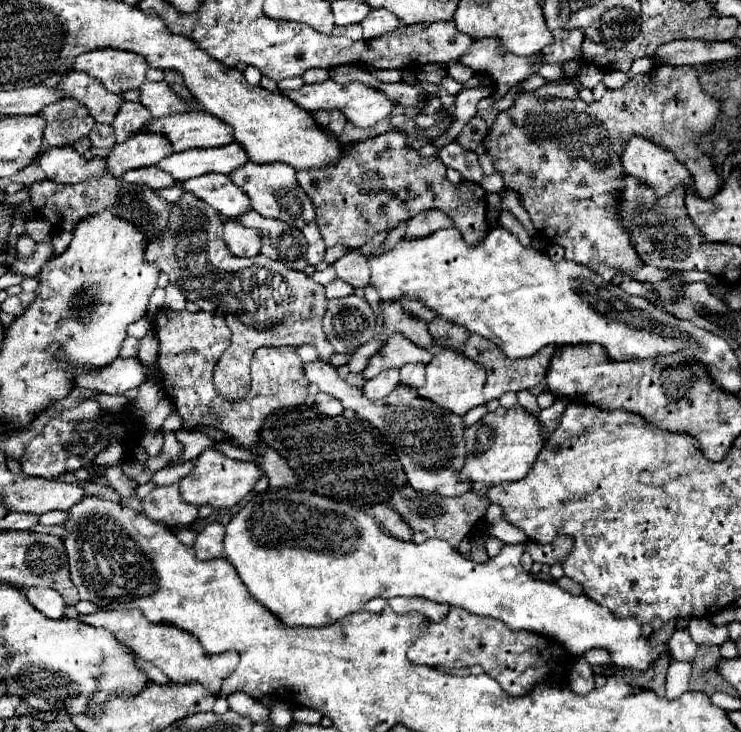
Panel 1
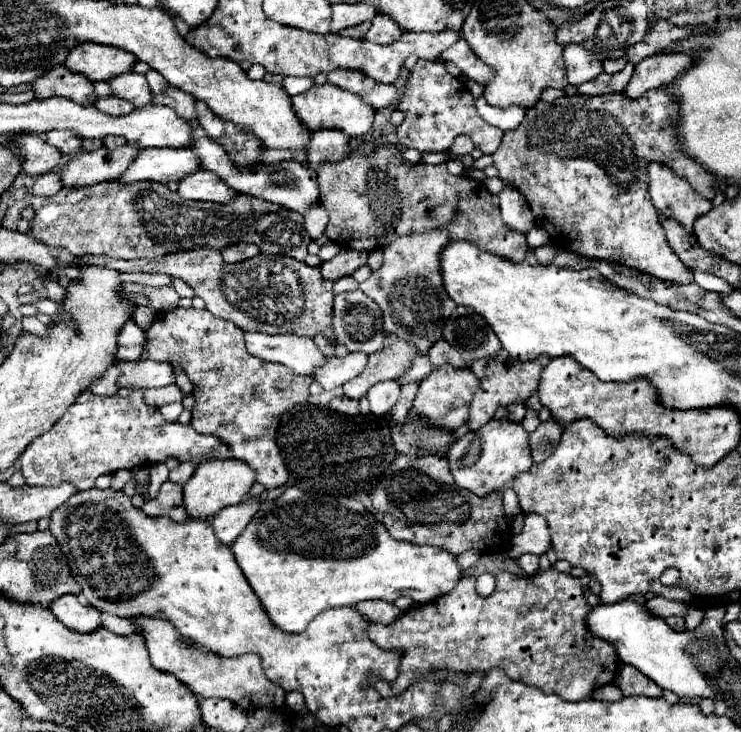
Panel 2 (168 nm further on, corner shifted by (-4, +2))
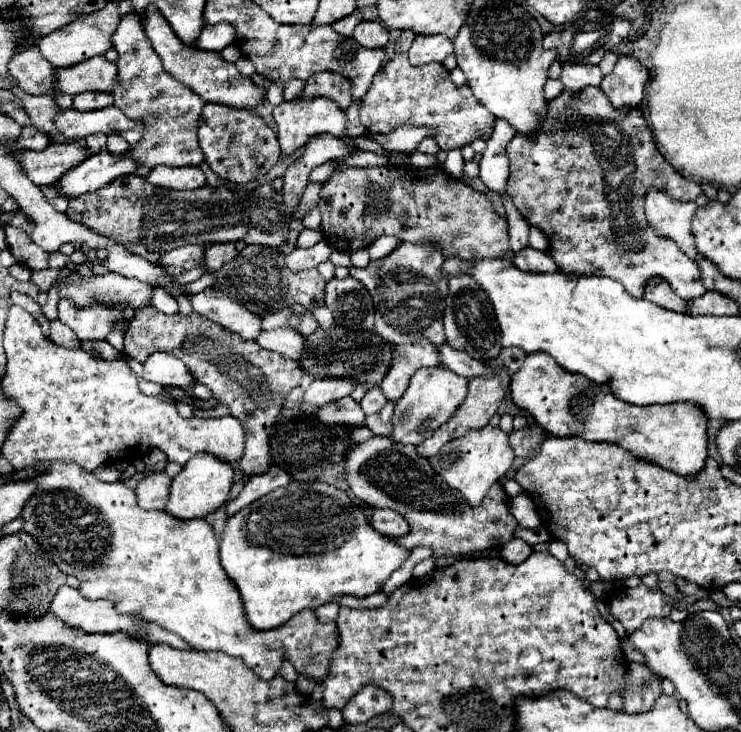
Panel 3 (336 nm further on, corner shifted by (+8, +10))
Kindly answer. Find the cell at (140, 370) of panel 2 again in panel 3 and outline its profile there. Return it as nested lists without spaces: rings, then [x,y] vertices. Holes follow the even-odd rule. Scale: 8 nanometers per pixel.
[[[154,353],[148,357],[144,363],[144,379],[154,381],[160,385],[170,385],[170,387],[180,387],[184,391],[190,391],[196,379],[192,377],[192,371],[184,361],[170,353]]]

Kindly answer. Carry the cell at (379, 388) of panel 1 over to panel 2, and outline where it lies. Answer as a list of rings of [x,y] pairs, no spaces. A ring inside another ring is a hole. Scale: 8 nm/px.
[[[398,379],[376,383],[366,393],[366,397],[370,401],[370,407],[372,407],[372,413],[378,415],[378,417],[386,415],[396,405],[398,395],[400,395],[400,383],[398,383]]]

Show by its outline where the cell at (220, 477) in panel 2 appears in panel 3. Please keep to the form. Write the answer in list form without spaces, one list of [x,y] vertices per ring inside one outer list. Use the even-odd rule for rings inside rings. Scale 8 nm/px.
[[[200,453],[200,455],[192,457],[192,461],[188,461],[184,465],[184,469],[172,479],[166,511],[170,515],[174,515],[176,519],[206,517],[208,513],[220,509],[220,505],[228,501],[228,493],[232,487],[232,475],[234,475],[234,467],[212,455]]]

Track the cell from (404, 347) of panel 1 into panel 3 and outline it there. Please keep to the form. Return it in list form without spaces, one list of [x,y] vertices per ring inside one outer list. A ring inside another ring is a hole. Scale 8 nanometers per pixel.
[[[314,379],[312,385],[304,391],[302,401],[310,407],[324,407],[336,399],[342,399],[346,395],[350,395],[354,391],[356,383],[342,379],[342,381],[334,381],[334,379]]]

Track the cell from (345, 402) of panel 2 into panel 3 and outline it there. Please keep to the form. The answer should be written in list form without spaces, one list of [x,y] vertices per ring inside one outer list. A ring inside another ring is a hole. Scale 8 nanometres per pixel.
[[[342,397],[340,401],[334,401],[330,405],[324,405],[316,417],[324,423],[324,425],[342,425],[348,429],[354,427],[362,427],[364,425],[364,411],[362,407],[352,399],[352,397]]]

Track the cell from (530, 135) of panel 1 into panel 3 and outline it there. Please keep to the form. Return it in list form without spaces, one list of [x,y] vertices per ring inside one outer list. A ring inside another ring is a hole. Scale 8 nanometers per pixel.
[[[588,87],[584,93],[564,91],[550,103],[538,135],[516,135],[508,143],[506,153],[510,159],[510,177],[506,181],[506,191],[528,225],[538,227],[548,237],[548,253],[554,257],[558,269],[562,273],[576,273],[578,277],[600,275],[616,279],[632,297],[642,297],[644,285],[650,277],[666,279],[682,299],[702,297],[706,289],[700,277],[698,259],[690,259],[674,241],[658,237],[644,217],[646,189],[652,187],[664,191],[676,201],[696,201],[696,197],[704,193],[702,185],[684,179],[664,161],[640,109],[614,109],[598,87]]]

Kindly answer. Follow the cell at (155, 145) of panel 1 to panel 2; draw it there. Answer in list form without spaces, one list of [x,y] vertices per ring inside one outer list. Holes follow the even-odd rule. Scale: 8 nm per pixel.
[[[122,145],[120,149],[96,149],[80,159],[68,163],[60,177],[64,187],[82,187],[82,185],[96,185],[102,181],[116,181],[128,165],[132,165],[132,157],[136,157],[140,149],[136,145]]]

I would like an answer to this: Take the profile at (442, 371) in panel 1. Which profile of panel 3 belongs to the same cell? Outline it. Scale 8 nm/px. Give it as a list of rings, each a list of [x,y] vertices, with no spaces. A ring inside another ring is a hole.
[[[444,367],[418,369],[418,373],[410,379],[404,397],[394,407],[390,439],[400,445],[418,445],[420,441],[432,437],[432,433],[440,425],[444,425],[462,405],[466,397],[466,389],[468,389],[468,379],[452,373],[450,369]]]

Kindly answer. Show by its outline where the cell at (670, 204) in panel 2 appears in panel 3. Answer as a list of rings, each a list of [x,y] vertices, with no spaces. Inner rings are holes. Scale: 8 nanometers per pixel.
[[[648,189],[644,201],[646,219],[656,231],[656,235],[676,241],[686,255],[696,258],[698,249],[692,237],[692,217],[698,205],[694,201],[674,201],[666,197],[666,193],[660,193],[656,189]]]

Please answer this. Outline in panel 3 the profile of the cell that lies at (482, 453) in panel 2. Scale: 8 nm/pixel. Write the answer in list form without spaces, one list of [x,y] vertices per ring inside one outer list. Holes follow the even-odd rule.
[[[486,425],[480,431],[470,431],[468,435],[450,441],[448,445],[444,445],[444,449],[436,455],[428,459],[432,469],[456,491],[464,493],[464,499],[468,501],[468,505],[480,505],[486,491],[500,481],[508,469],[512,467],[514,461],[514,451],[508,445],[508,435],[500,429],[500,427],[492,427]]]

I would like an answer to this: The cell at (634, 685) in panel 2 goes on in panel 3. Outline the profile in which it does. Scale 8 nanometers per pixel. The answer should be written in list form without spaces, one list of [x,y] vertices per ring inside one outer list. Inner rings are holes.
[[[630,663],[626,675],[626,689],[624,689],[624,711],[628,713],[644,713],[652,709],[656,697],[662,695],[660,679],[648,673],[644,665]]]

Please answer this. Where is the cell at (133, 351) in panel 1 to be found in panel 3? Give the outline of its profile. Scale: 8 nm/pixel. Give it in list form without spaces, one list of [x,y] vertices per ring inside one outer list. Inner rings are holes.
[[[70,301],[58,303],[58,319],[66,323],[80,341],[98,341],[106,339],[112,327],[120,327],[118,323],[120,309],[108,309],[104,305],[92,305],[92,307],[76,307]]]

